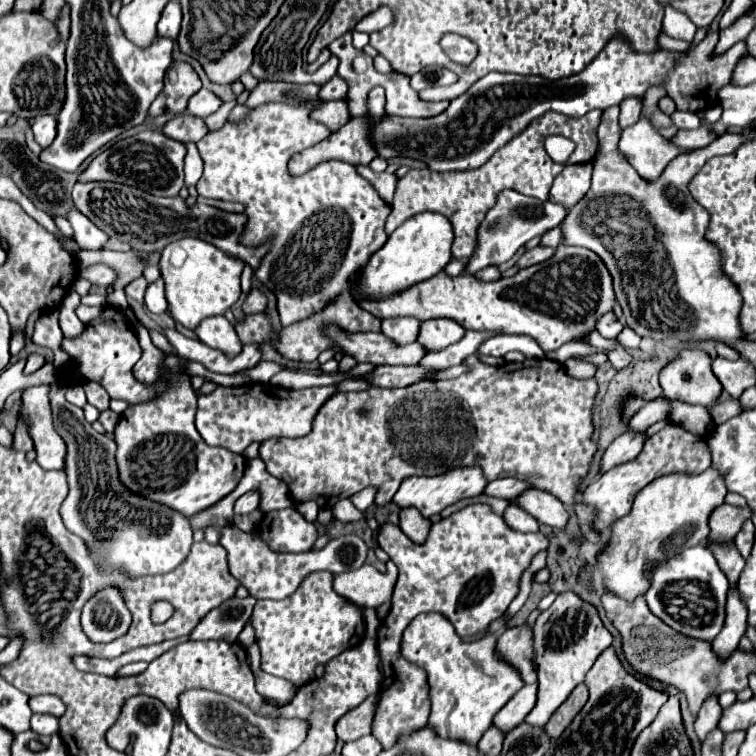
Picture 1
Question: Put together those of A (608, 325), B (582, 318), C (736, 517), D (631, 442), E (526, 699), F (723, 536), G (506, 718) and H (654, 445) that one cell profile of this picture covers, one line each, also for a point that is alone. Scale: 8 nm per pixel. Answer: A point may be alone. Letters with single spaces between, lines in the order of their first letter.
A
B
C F
D
E G
H

